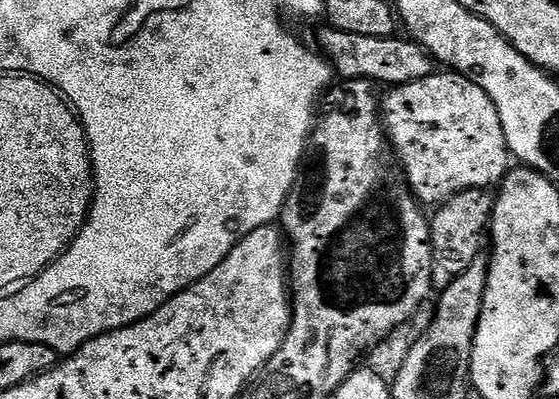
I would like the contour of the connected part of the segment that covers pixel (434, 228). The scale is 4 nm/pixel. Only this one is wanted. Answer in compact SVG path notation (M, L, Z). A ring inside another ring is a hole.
M486 190L462 191L434 208L435 216L430 216L431 248L435 254L434 266L447 277L460 275L475 258L481 254L485 236L491 226L491 211L495 207L494 198Z

